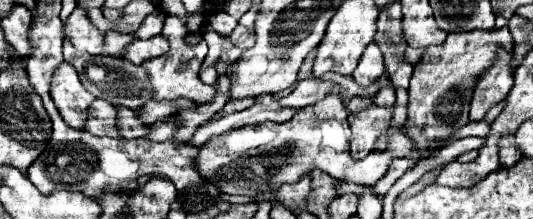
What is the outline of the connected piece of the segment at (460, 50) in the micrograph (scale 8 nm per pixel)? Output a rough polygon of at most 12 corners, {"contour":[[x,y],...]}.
{"contour":[[508,26],[448,34],[424,50],[408,88],[406,136],[374,186],[398,178],[468,124],[476,76],[504,48]]}

